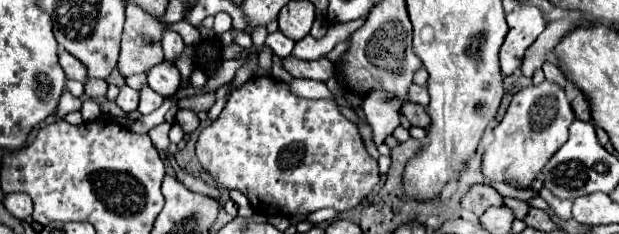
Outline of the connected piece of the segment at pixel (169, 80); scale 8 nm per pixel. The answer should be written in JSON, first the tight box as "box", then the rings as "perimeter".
{"box":[148,62,180,96],"perimeter":[[[162,62],[148,70],[148,84],[160,96],[172,96],[180,88],[180,72],[174,62]]]}

